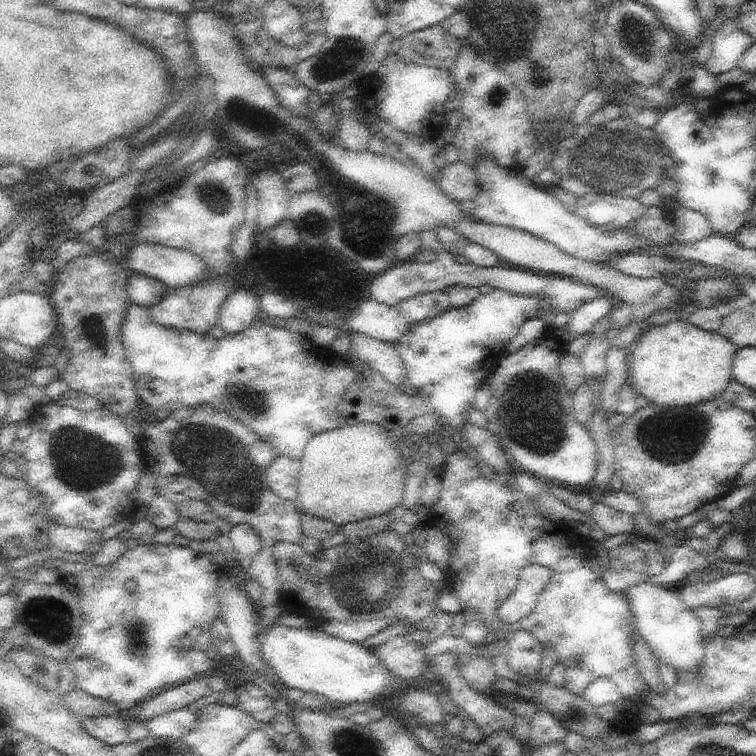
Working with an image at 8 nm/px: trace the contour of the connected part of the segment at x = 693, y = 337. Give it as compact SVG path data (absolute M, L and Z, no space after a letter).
M686 320L650 326L629 359L629 381L637 393L661 407L692 406L719 398L733 379L737 346L721 332L705 331Z

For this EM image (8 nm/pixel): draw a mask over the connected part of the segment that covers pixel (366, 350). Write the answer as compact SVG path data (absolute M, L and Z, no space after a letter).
M356 331L348 334L352 343L352 356L344 357L350 359L356 356L396 386L407 382L407 370L396 343L381 341Z

